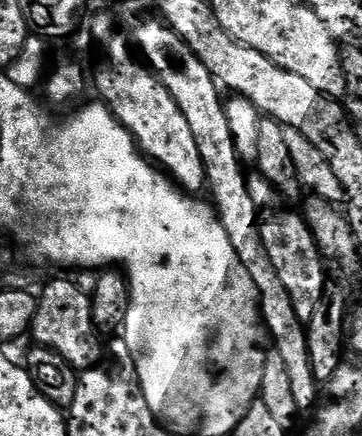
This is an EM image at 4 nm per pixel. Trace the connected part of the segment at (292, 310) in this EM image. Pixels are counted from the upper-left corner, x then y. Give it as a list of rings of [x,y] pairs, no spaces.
[[[161,20],[140,22],[134,29],[132,41],[145,64],[153,69],[160,83],[168,87],[172,99],[176,99],[176,107],[184,111],[188,127],[192,127],[196,147],[200,147],[200,159],[204,159],[208,193],[214,196],[212,204],[220,223],[224,223],[228,239],[232,241],[232,251],[236,251],[236,259],[240,259],[244,271],[248,271],[248,275],[252,277],[252,283],[256,283],[262,323],[269,340],[270,337],[274,340],[273,352],[280,355],[280,360],[287,367],[296,407],[300,411],[313,410],[320,397],[320,383],[316,375],[312,375],[312,363],[308,360],[306,327],[300,315],[296,315],[296,307],[292,307],[292,299],[288,299],[288,291],[284,291],[284,283],[280,283],[280,275],[276,275],[276,267],[272,267],[272,259],[268,259],[268,251],[264,251],[260,211],[256,203],[252,203],[252,195],[248,195],[247,174],[242,173],[244,165],[239,160],[236,143],[233,142],[220,86],[208,67],[200,63],[192,47],[188,47],[188,43],[184,43],[184,39],[180,39],[180,35],[176,35],[176,31],[172,31]]]

